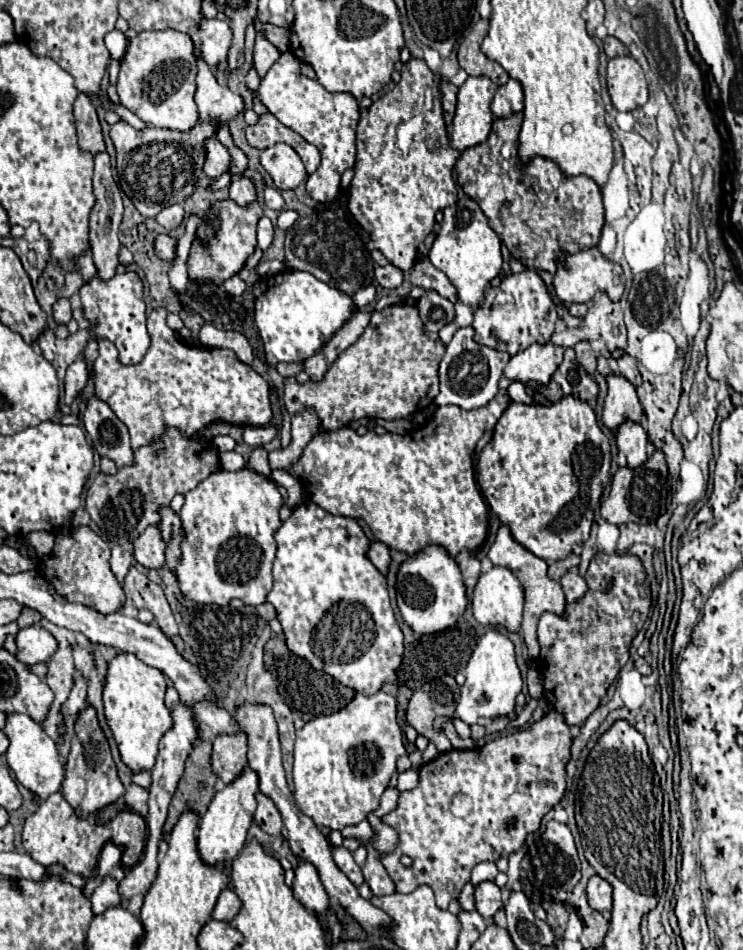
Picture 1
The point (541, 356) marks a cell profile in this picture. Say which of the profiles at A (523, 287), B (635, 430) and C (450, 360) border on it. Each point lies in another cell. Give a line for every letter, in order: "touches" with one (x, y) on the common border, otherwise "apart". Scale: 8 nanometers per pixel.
A: touches (530, 345)
B: apart
C: touches (506, 365)

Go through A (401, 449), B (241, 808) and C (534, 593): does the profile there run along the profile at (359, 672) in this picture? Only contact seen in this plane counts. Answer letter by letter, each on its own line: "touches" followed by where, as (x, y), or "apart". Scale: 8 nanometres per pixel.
A: touches (327, 510)
B: apart
C: apart

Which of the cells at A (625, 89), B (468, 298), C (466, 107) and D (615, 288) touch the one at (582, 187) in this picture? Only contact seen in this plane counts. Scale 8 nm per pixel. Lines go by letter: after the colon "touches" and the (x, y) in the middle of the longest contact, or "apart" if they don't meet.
A: apart
B: touches (484, 214)
C: touches (484, 141)
D: touches (571, 253)

